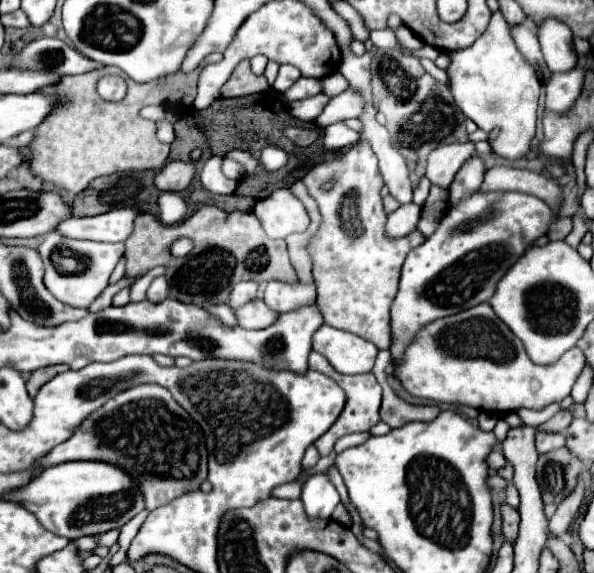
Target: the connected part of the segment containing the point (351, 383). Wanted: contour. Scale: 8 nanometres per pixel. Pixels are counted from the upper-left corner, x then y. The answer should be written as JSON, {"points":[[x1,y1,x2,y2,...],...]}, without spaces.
{"points":[[311,352,309,354,309,370,317,370,317,372,323,372,325,376,329,376,331,380,335,380,343,390,345,390,345,396,347,396,347,402,345,402,345,408,341,412,341,416,337,418,337,422,315,442,317,450,321,456,327,456,335,442,347,434,353,434,353,432,367,432,371,430,377,422,379,422,379,406,381,406,381,386,379,382,375,380,375,376,371,372,367,374,357,374,357,376,345,376,345,374,339,374,329,362,327,358,323,358,319,352]]}

